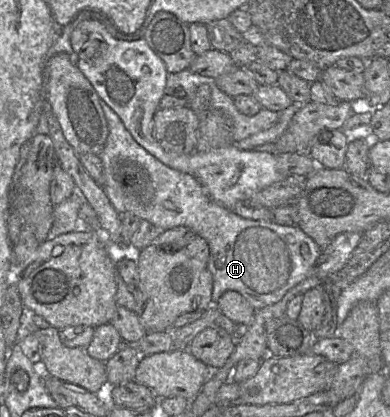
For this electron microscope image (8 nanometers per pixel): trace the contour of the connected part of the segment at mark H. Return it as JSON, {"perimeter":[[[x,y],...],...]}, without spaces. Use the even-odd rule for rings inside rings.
{"perimeter":[[[100,99],[100,105],[109,129],[105,147],[99,155],[104,167],[104,192],[121,216],[131,212],[141,220],[151,222],[161,231],[185,226],[206,240],[210,249],[207,268],[213,277],[213,305],[226,291],[237,291],[258,311],[279,302],[291,288],[309,275],[320,257],[322,249],[301,228],[279,225],[274,221],[246,219],[215,202],[195,177],[165,165],[139,145],[126,129],[120,117],[102,99]],[[124,161],[135,162],[148,171],[155,187],[155,196],[151,202],[142,203],[125,191],[123,184],[118,180],[118,165]]]}

